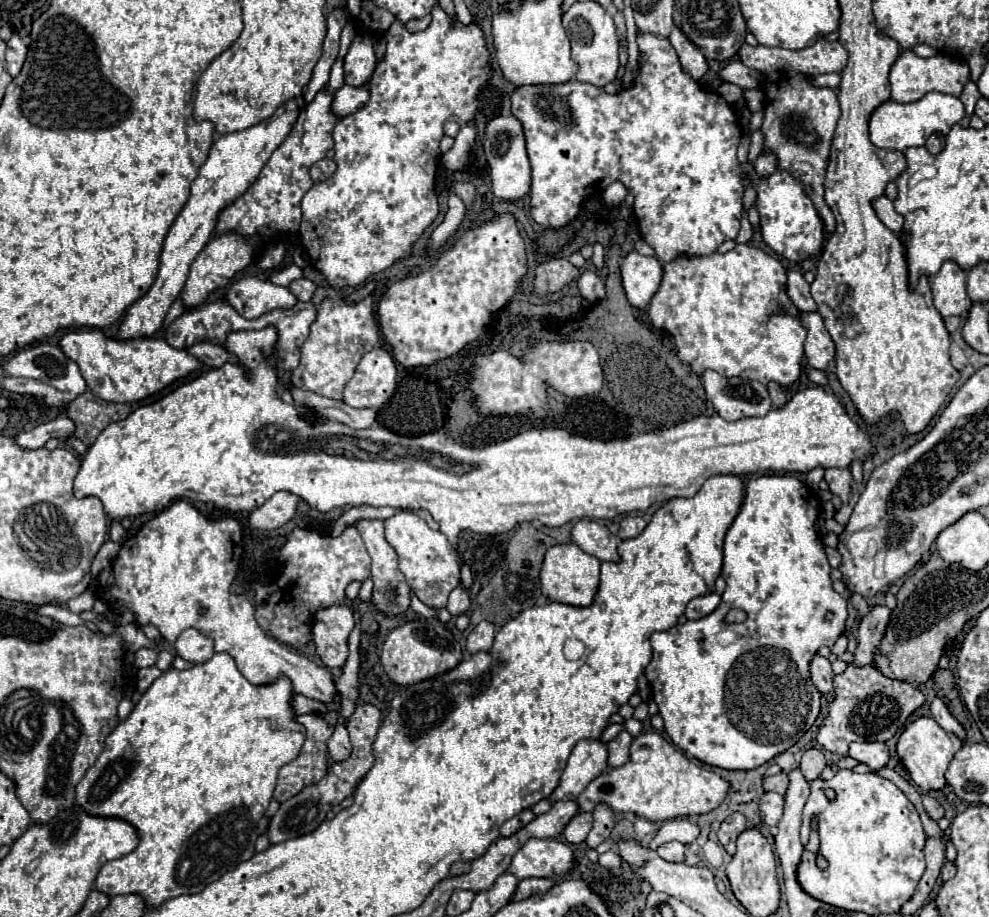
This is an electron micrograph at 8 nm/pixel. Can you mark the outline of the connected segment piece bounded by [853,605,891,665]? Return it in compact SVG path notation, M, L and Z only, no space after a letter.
M875 605L871 613L861 619L861 625L857 629L857 649L853 665L867 665L873 661L873 653L881 643L881 637L885 635L889 617L891 617L889 607Z

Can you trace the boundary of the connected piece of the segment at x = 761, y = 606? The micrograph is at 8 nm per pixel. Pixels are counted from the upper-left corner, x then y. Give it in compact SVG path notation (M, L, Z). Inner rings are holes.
M793 475L753 477L747 481L745 493L741 511L725 535L721 575L725 577L727 587L721 595L721 605L703 619L653 633L653 659L645 669L653 699L659 705L659 715L665 721L665 731L673 745L687 757L707 765L743 771L771 761L775 755L795 745L815 723L821 693L813 681L809 681L809 663L819 647L831 647L843 635L847 621L847 599L833 589L823 541L815 531L815 519L819 517L817 497L811 497L807 485ZM735 607L747 613L747 621L729 625L739 637L735 643L721 647L715 641L715 635L727 627L723 619ZM827 611L833 613L831 621L825 619Z

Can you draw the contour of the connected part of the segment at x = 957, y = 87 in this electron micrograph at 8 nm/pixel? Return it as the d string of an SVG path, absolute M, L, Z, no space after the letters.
M907 49L907 51L901 51L901 55L897 57L897 61L893 63L891 73L889 73L891 99L897 103L911 103L911 101L919 101L929 91L959 95L963 91L967 79L969 79L969 65L963 59L955 59L955 57L943 55L943 53L923 59L923 57L917 57L911 49Z

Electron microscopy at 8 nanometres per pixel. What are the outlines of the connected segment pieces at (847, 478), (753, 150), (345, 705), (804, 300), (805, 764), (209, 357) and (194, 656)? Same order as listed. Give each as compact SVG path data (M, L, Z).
M847 467L845 469L825 469L825 481L827 481L831 493L835 493L843 501L843 507L835 513L835 521L845 525L849 521L853 505L857 503L859 485L855 483L855 479Z
M755 131L751 135L751 145L749 145L749 163L753 165L753 161L759 157L759 153L763 151L763 133Z
M353 607L355 613L355 629L349 635L349 659L343 665L343 673L337 679L337 691L341 695L341 715L345 719L349 719L355 711L355 699L357 699L357 673L359 673L359 637L361 637L361 629L359 629L359 613L357 607Z
M787 271L787 295L799 311L817 311L817 305L809 293L809 283L799 271Z
M807 749L801 759L799 769L807 781L813 781L819 777L819 773L825 769L825 765L827 765L827 759L819 749Z
M207 341L191 345L187 351L189 351L193 357L197 357L205 367L211 367L211 369L223 367L223 363L227 363L227 361L231 361L231 363L237 361L235 355L231 355L231 353L225 351L225 347L213 345L213 343L207 343Z
M187 629L175 641L175 651L189 663L205 663L213 657L213 641L199 633L197 629Z

